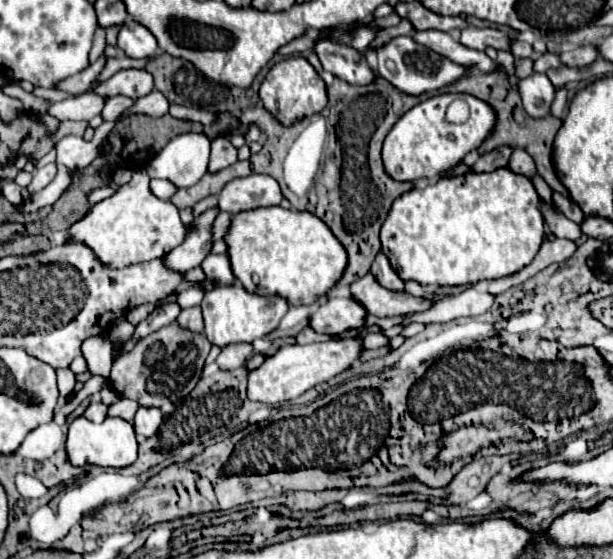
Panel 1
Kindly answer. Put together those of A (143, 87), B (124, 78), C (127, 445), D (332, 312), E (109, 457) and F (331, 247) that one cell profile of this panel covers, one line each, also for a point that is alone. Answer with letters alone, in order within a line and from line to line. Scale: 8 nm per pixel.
A B
C E
D
F

